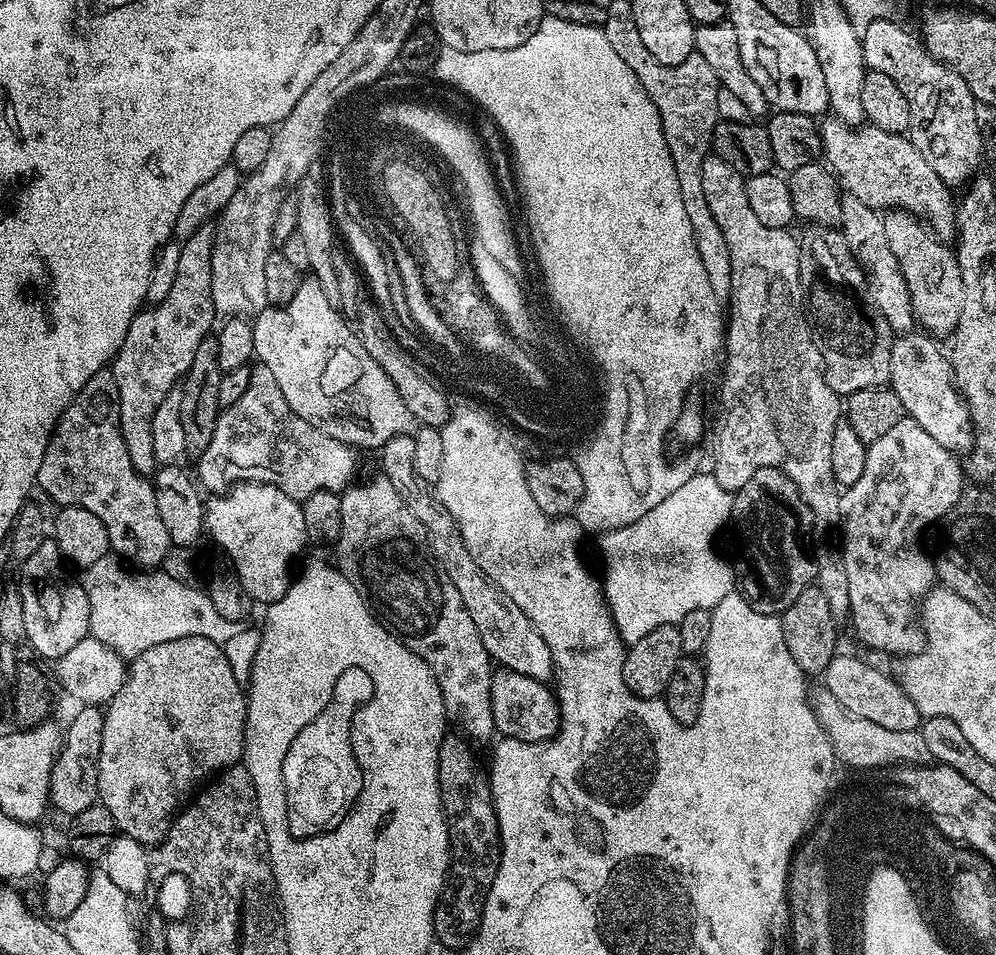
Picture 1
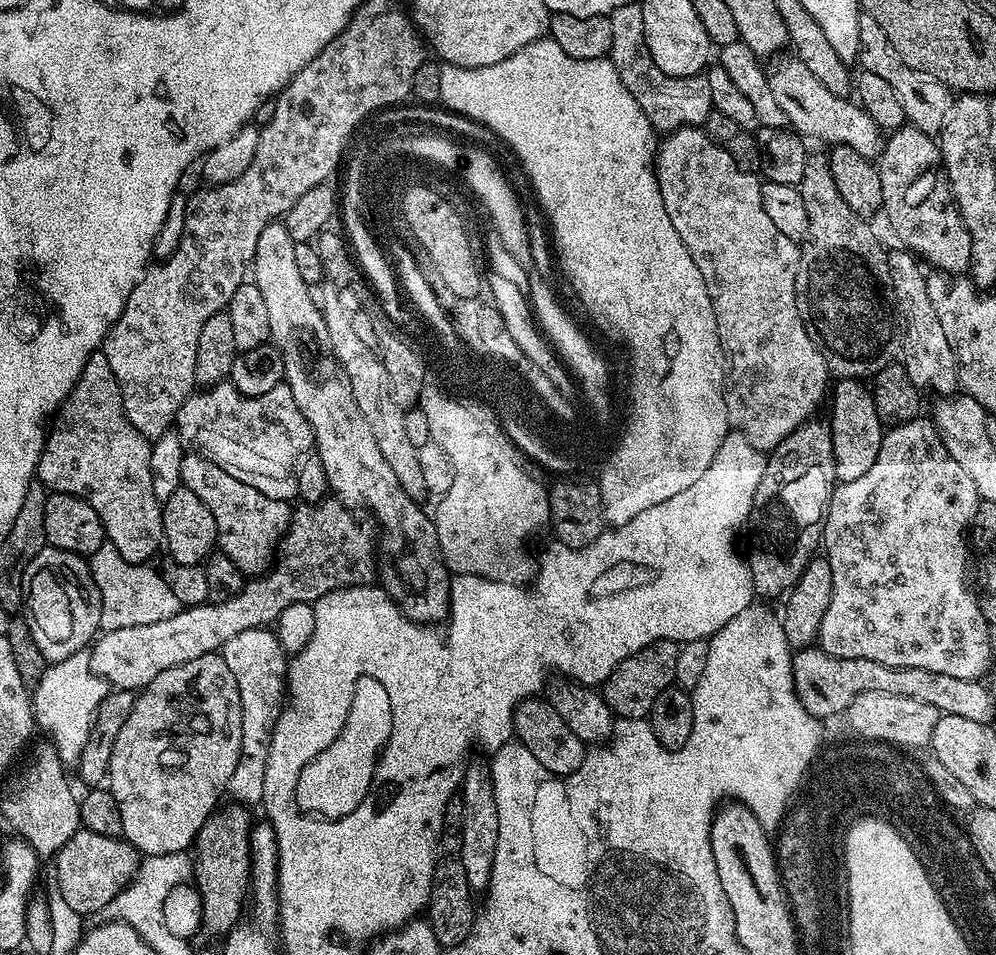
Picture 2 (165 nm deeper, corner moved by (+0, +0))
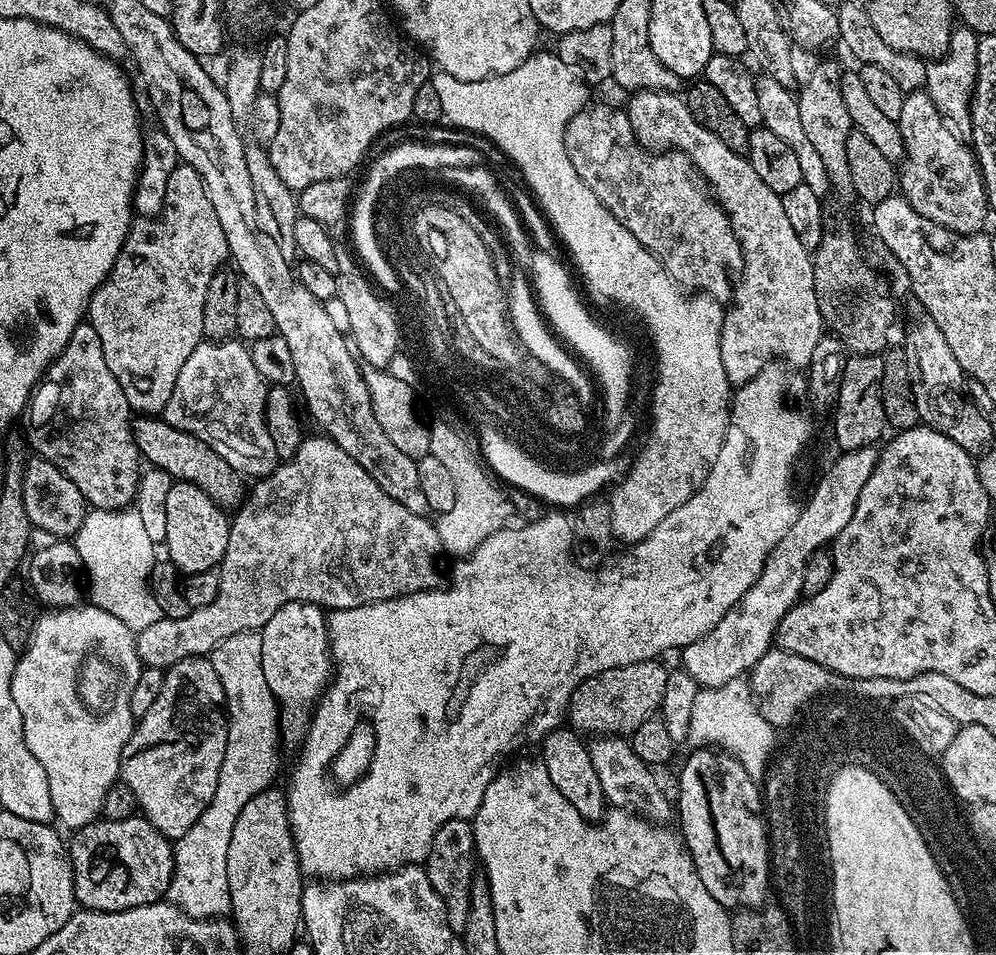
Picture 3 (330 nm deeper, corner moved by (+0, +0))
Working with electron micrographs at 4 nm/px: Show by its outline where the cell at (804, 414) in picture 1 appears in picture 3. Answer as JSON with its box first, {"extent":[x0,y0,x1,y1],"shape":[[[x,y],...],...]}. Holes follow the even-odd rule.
{"extent":[626,90,826,385],"shape":[[[642,90],[633,92],[627,97],[626,111],[630,118],[630,126],[640,143],[649,150],[675,150],[684,152],[701,176],[710,191],[724,207],[725,214],[731,219],[732,229],[740,243],[742,253],[742,271],[739,273],[740,285],[735,285],[730,296],[730,305],[724,314],[724,325],[720,335],[722,346],[722,366],[728,375],[729,385],[745,384],[751,376],[758,374],[762,366],[773,363],[777,358],[792,366],[807,366],[810,354],[814,354],[814,346],[818,346],[818,338],[826,335],[822,310],[818,310],[818,298],[814,290],[814,266],[810,250],[798,242],[790,221],[786,219],[786,210],[782,210],[781,193],[770,190],[762,178],[758,178],[754,166],[747,155],[730,150],[722,138],[710,134],[706,126],[702,126],[690,114],[687,99],[675,92],[655,92]]]}

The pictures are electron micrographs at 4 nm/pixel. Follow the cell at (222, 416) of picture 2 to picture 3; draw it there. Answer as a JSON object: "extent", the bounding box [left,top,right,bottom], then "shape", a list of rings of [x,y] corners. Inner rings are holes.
{"extent":[162,339,278,478],"shape":[[[239,339],[222,340],[219,342],[201,342],[186,358],[182,370],[178,370],[178,378],[174,382],[174,390],[170,394],[170,402],[166,402],[162,418],[170,426],[178,430],[186,430],[202,442],[206,442],[232,467],[232,471],[245,477],[263,478],[271,476],[275,470],[278,457],[272,431],[268,429],[266,420],[266,402],[269,385],[258,372],[249,352],[249,345]]]}

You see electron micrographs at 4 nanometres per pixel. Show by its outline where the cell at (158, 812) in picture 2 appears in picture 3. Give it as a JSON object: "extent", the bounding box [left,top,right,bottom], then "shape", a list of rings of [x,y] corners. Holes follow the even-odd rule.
{"extent":[120,656,228,840],"shape":[[[202,656],[182,658],[182,662],[171,664],[164,673],[162,691],[154,706],[139,717],[132,738],[124,748],[120,763],[120,780],[134,790],[137,809],[145,820],[149,820],[167,840],[180,840],[202,818],[206,806],[218,790],[218,774],[222,770],[222,758],[226,758],[228,745],[228,714],[224,702],[224,691],[211,659]]]}

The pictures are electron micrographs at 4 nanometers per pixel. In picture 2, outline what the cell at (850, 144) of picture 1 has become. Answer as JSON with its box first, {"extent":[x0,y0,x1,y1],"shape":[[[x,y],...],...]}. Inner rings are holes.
{"extent":[768,58,886,161],"shape":[[[789,58],[782,61],[776,69],[768,72],[768,81],[770,91],[778,101],[778,106],[782,106],[782,111],[786,113],[789,125],[801,137],[809,141],[825,140],[828,146],[850,146],[850,150],[858,150],[858,154],[870,161],[879,157],[884,149],[886,136],[876,125],[874,118],[870,118],[870,114],[866,114],[866,110],[859,103],[832,94],[800,60]]]}

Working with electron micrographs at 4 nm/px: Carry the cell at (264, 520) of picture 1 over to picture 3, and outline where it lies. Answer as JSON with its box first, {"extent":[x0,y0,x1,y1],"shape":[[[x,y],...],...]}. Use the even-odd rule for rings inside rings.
{"extent":[132,415,246,510],"shape":[[[137,415],[132,421],[132,433],[141,457],[151,467],[169,472],[173,481],[185,480],[198,486],[225,510],[232,510],[232,507],[235,509],[245,499],[246,488],[244,492],[243,484],[245,481],[241,473],[232,471],[226,458],[222,458],[209,444],[202,442],[202,438],[170,426],[159,415]]]}

